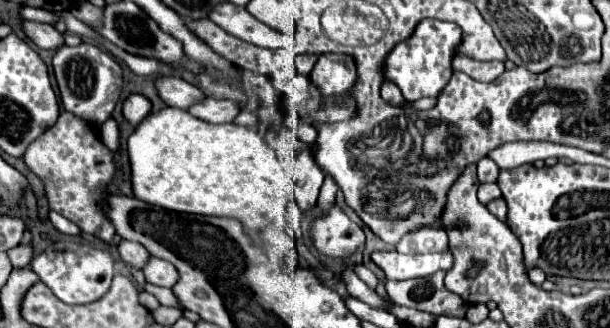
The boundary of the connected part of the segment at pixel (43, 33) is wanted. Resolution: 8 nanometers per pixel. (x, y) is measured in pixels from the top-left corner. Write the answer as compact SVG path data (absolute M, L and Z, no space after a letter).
M21 19L21 27L25 31L25 35L41 49L59 49L63 47L63 35L53 27L53 25L47 25L47 23L35 23L35 21L25 21Z

